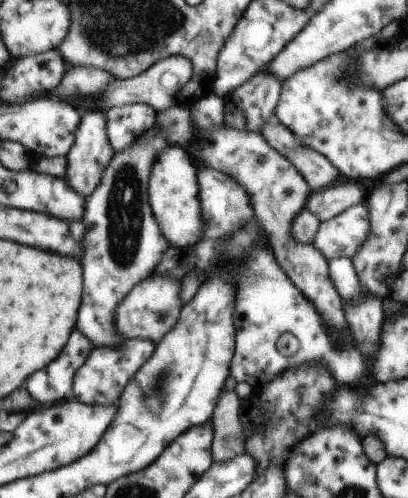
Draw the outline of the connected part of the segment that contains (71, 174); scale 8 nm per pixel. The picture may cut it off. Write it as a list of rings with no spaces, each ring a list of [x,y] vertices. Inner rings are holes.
[[[98,111],[82,112],[74,143],[65,155],[67,161],[65,180],[67,184],[88,201],[88,197],[92,196],[102,183],[104,173],[110,167],[114,155],[115,151],[107,133],[105,114]]]

